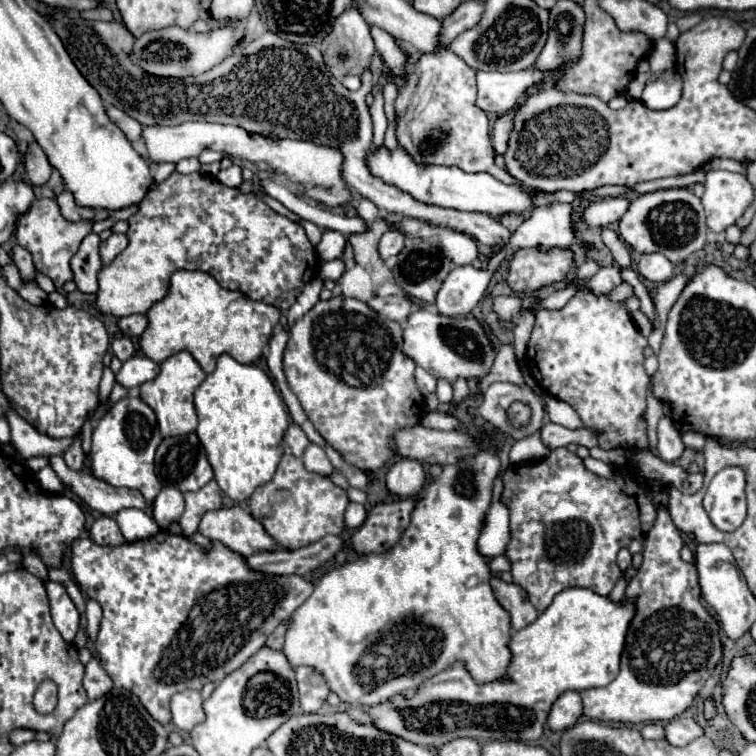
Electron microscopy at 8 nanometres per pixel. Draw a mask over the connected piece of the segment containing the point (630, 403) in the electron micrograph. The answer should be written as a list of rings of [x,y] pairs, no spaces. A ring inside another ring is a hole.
[[[576,293],[562,309],[542,309],[536,313],[536,323],[528,341],[524,363],[536,383],[548,395],[568,403],[582,417],[586,429],[604,431],[598,435],[602,449],[648,449],[646,421],[642,419],[642,413],[646,411],[646,389],[650,383],[650,377],[644,371],[646,345],[646,337],[642,337],[634,325],[624,303],[616,303],[606,295]]]

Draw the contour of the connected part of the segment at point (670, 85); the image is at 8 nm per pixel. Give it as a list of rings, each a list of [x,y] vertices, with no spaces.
[[[664,71],[656,81],[648,83],[642,93],[642,103],[648,109],[664,111],[674,107],[680,101],[682,93],[682,79],[676,71]]]

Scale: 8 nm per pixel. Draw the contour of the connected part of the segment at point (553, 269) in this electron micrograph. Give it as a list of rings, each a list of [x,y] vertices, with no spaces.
[[[520,249],[512,255],[512,261],[508,265],[508,283],[518,293],[536,291],[542,285],[562,281],[570,267],[572,253],[568,249]]]

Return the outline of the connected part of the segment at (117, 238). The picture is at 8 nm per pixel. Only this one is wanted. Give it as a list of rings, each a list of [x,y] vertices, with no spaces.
[[[112,233],[106,241],[100,243],[100,257],[102,257],[102,263],[104,265],[110,265],[112,259],[116,255],[120,255],[128,245],[128,239],[126,235],[120,235],[120,233]]]

